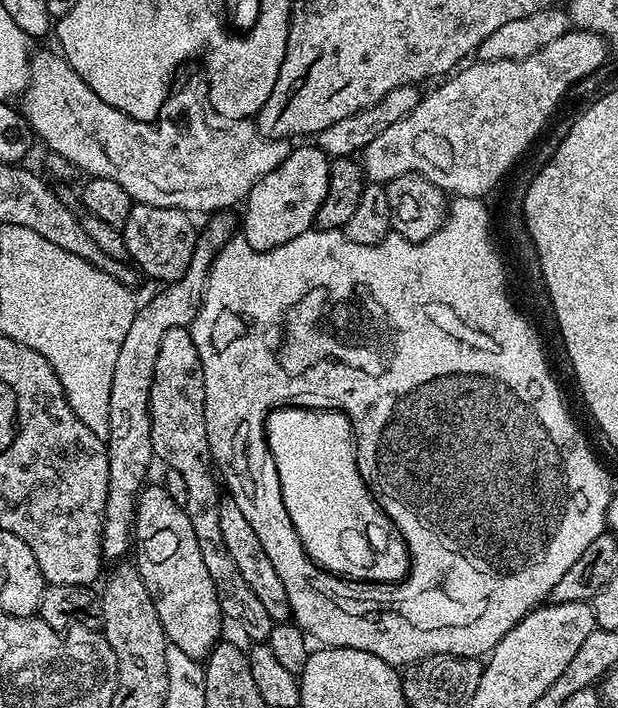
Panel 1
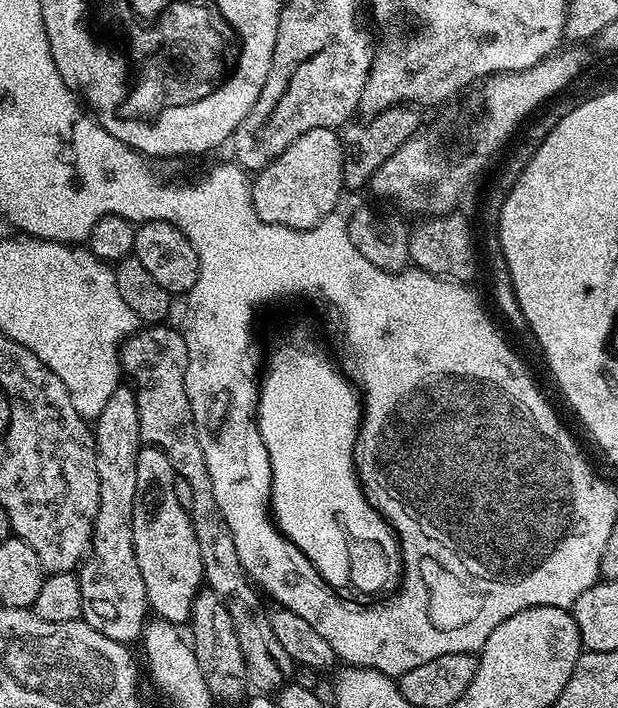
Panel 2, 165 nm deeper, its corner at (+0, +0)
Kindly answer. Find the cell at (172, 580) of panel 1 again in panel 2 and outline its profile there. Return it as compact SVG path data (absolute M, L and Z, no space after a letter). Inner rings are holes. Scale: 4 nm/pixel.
M151 446L141 447L138 454L138 490L134 494L134 554L138 558L138 570L142 570L142 582L146 582L146 598L149 609L159 619L177 626L188 624L194 598L204 584L202 554L198 550L198 538L194 538L194 526L188 510L178 504L174 490L176 478L170 458L162 450Z

